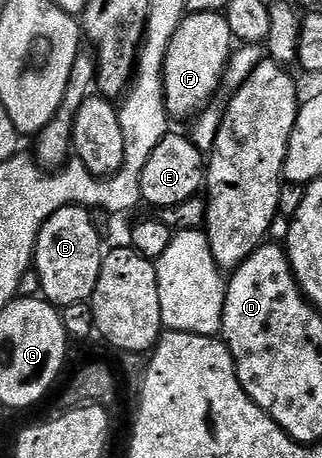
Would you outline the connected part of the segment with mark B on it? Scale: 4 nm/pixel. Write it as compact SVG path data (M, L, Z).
M68 205L43 223L43 227L37 236L35 251L33 252L32 268L37 270L39 283L41 284L40 296L54 307L64 307L75 303L86 303L92 298L95 291L95 283L99 283L99 271L101 270L101 249L102 230L95 227L93 214L84 205Z

